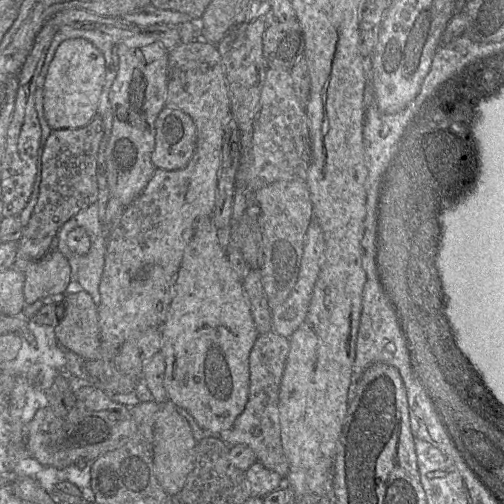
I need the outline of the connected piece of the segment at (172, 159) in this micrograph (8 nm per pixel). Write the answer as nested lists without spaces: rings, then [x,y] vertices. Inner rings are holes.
[[[165,106],[155,122],[155,148],[151,161],[156,169],[186,167],[196,145],[197,129],[193,119],[180,109]]]

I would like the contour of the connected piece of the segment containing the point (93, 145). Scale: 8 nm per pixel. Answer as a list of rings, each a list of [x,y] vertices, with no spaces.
[[[98,114],[84,127],[51,131],[41,157],[41,182],[38,199],[27,225],[24,226],[22,236],[17,242],[16,257],[26,260],[44,258],[50,252],[51,242],[60,227],[80,210],[97,201],[97,156],[103,136],[103,122]]]

